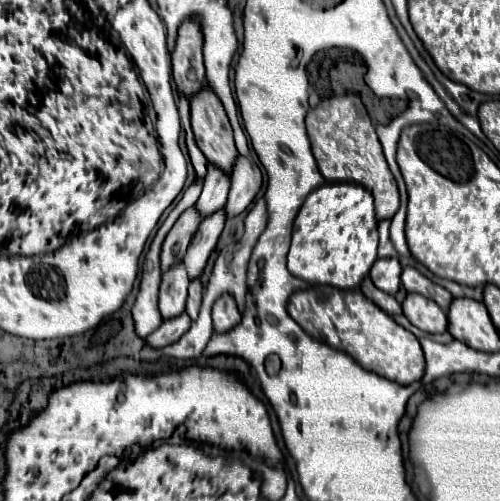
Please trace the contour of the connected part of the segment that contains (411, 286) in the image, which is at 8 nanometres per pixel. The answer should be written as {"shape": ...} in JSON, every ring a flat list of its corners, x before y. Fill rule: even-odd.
{"shape":[[404,267,404,269,402,269,402,275,400,275,400,281,402,281,402,285,404,285,404,289,406,289,408,293,420,293,420,295,432,299,432,301,436,301,444,311,446,311,448,305,452,303,452,295,450,295,444,287,432,283,432,281,426,279,420,271,416,271,414,267]]}

